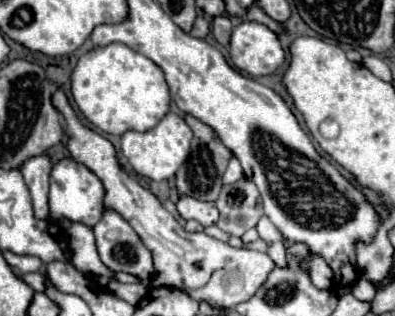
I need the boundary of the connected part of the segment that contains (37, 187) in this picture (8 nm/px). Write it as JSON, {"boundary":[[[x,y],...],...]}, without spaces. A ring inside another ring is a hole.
{"boundary":[[[49,153],[37,155],[35,159],[27,159],[27,163],[23,163],[21,175],[31,191],[33,197],[33,211],[35,217],[39,219],[47,219],[49,217],[49,207],[47,207],[47,191],[49,191],[49,175],[51,175],[51,157]]]}

